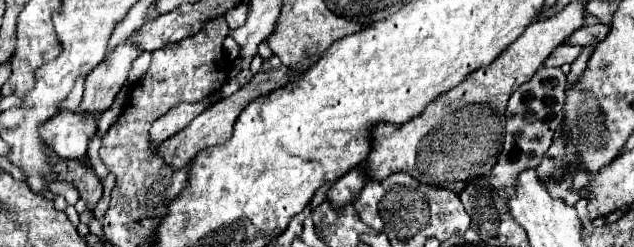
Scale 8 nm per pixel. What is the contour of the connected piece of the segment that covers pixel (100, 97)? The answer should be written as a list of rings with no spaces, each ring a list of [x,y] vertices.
[[[129,42],[117,46],[115,52],[87,76],[83,102],[79,104],[77,112],[91,114],[97,118],[105,110],[109,110],[115,102],[115,96],[123,88],[131,64],[137,56],[139,52],[135,52],[135,48],[131,48]]]

